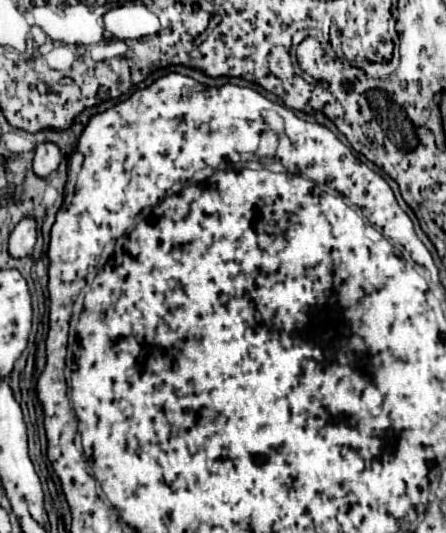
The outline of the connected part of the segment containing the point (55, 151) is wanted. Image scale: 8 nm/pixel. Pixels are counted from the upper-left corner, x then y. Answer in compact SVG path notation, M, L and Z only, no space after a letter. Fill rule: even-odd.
M41 143L41 145L37 145L35 159L33 159L35 175L41 177L41 179L49 177L53 171L57 171L59 161L61 161L61 153L59 153L59 147L55 143Z

